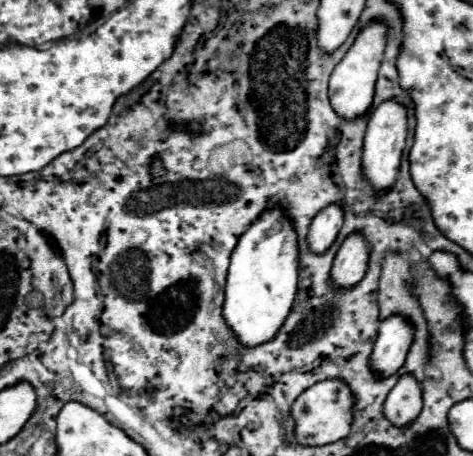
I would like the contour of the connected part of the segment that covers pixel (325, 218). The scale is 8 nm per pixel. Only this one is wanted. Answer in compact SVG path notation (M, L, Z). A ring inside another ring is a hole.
M339 204L325 206L311 222L309 228L309 246L313 252L325 252L337 238L343 226L343 210Z

